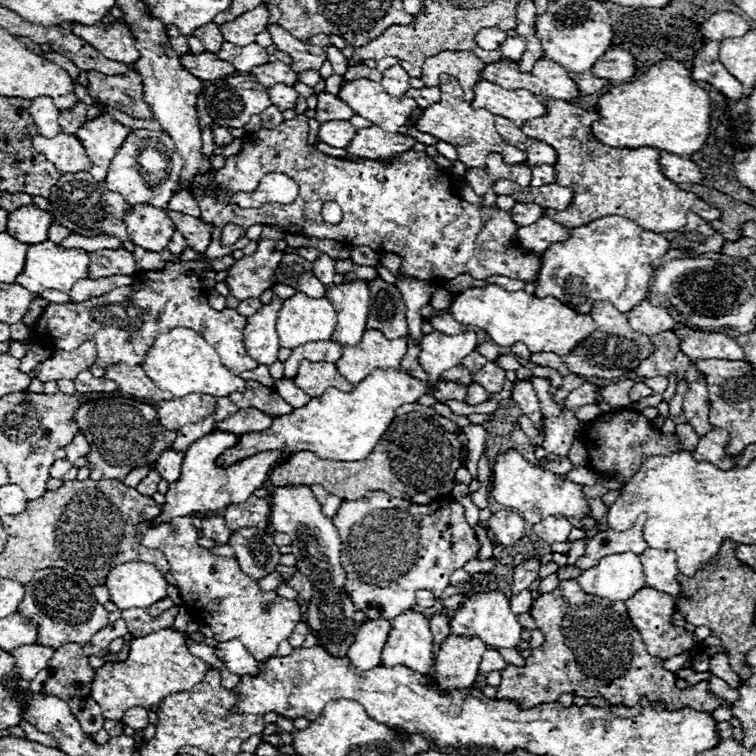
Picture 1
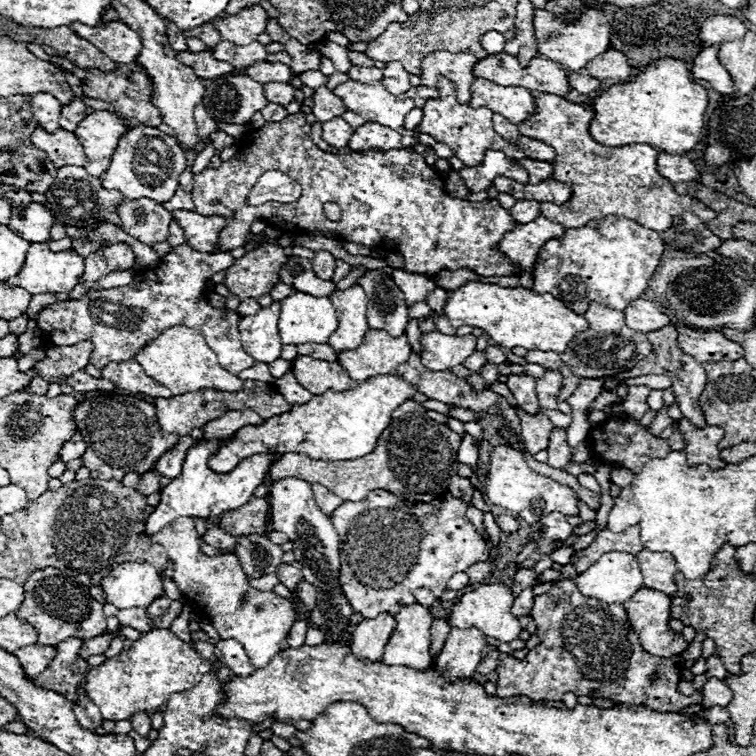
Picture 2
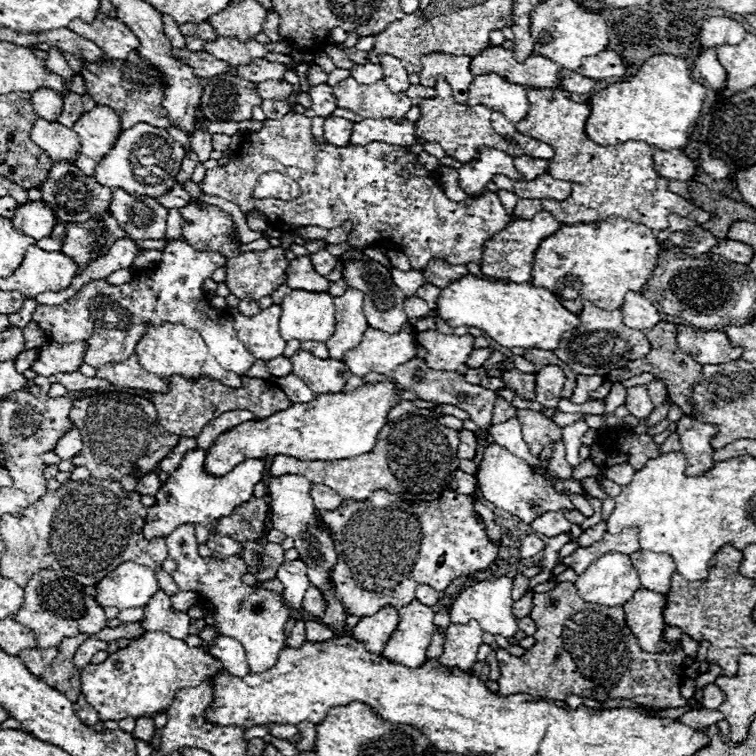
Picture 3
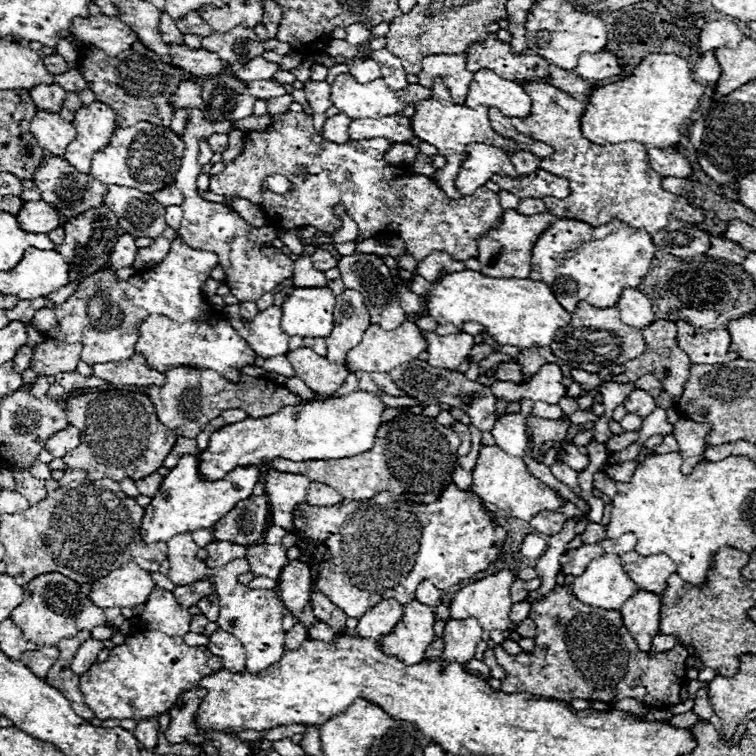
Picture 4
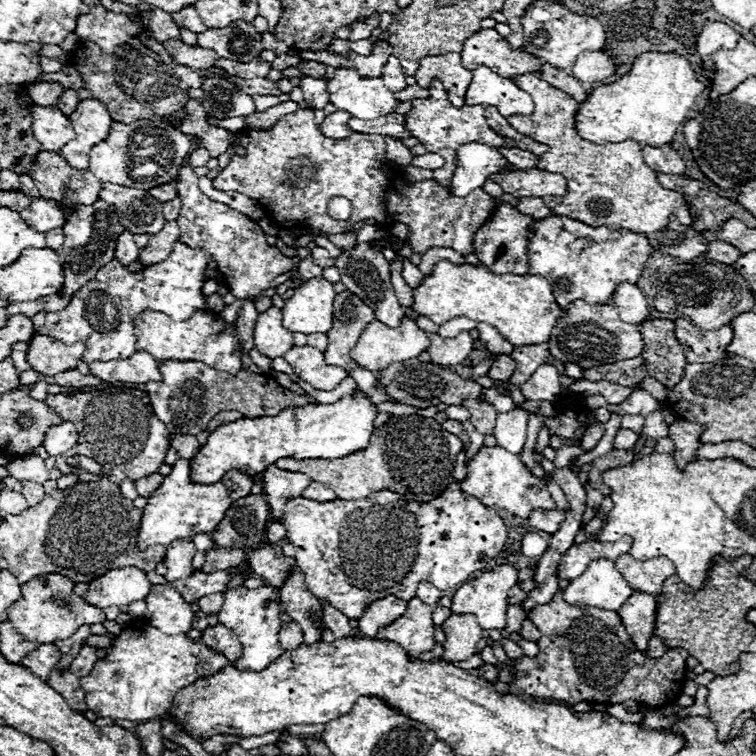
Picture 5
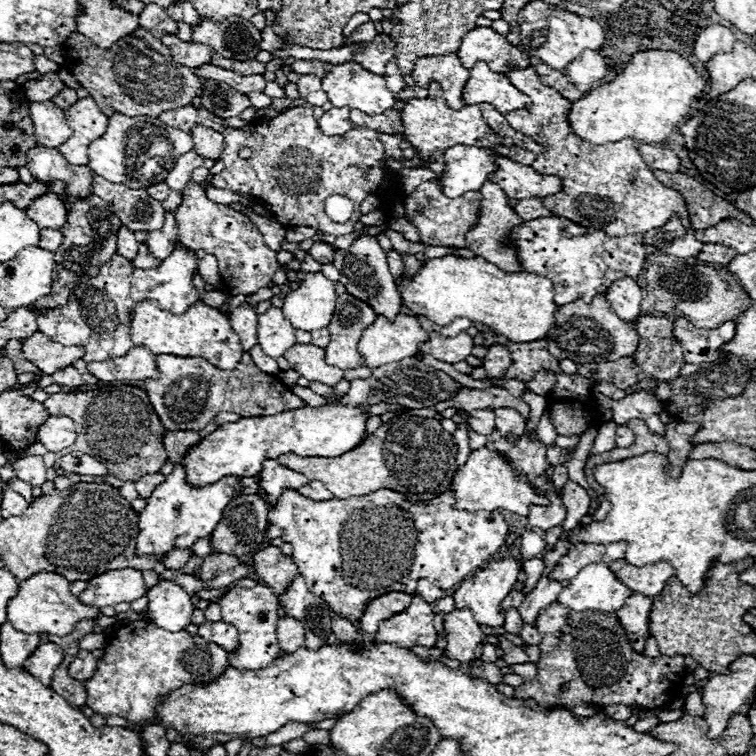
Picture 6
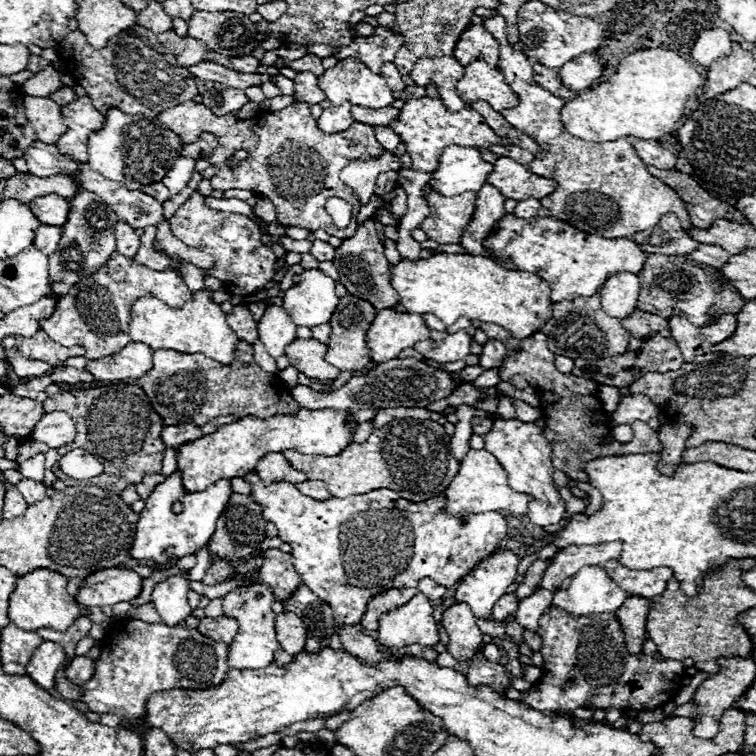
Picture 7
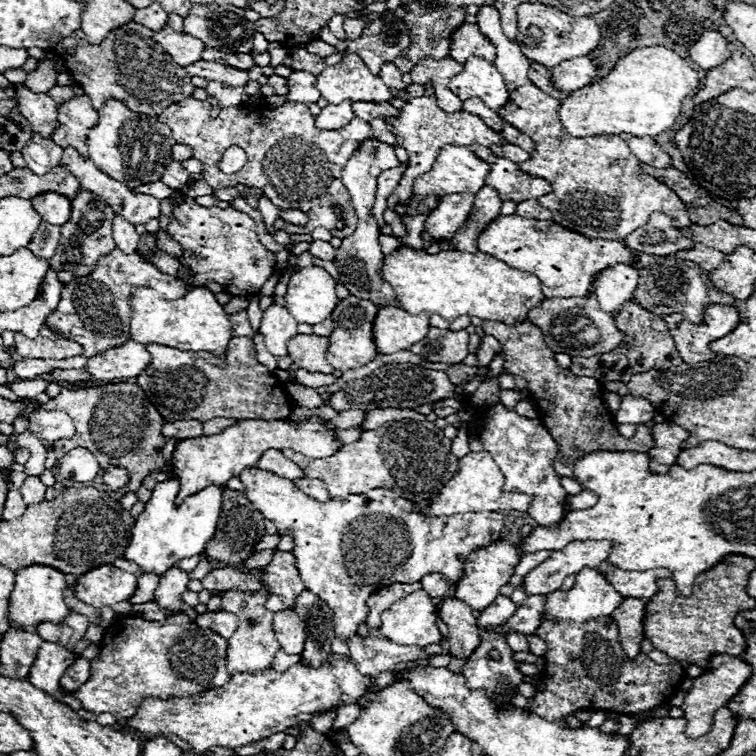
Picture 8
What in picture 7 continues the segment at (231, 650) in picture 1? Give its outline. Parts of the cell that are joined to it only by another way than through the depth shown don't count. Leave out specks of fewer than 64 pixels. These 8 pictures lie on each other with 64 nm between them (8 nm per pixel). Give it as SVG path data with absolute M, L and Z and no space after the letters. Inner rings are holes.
M226 616L202 618L198 622L198 632L204 636L210 636L212 640L220 640L220 642L230 646L234 642L234 636L238 634L238 622L230 620Z

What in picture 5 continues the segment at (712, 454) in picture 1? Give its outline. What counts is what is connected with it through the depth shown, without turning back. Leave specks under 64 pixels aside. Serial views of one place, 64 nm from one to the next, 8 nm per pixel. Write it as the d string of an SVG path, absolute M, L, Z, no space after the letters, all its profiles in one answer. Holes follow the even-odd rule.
M680 420L680 422L670 424L668 438L672 438L674 444L676 444L674 458L678 460L678 468L680 470L684 470L686 464L690 464L690 462L696 460L694 454L702 446L700 434L704 430L706 428L702 428L702 424L694 424L694 422L686 422L686 420Z

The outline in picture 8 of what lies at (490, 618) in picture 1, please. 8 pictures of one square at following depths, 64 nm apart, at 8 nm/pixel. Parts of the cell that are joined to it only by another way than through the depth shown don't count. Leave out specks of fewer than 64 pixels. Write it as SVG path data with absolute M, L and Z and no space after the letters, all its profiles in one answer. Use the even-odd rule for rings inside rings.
M498 540L488 548L480 548L478 552L474 552L474 556L470 556L470 560L466 560L466 568L464 568L466 574L456 584L456 598L466 602L472 610L482 612L498 598L500 588L510 582L518 562L520 562L520 556L516 554L514 546L504 540Z

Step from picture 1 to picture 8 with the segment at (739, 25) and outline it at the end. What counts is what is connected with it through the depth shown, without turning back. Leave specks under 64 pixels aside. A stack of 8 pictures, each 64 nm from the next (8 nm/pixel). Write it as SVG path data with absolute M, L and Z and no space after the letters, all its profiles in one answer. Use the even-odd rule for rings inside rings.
M708 30L708 32L700 34L696 44L690 48L690 58L702 70L710 70L710 68L722 64L722 60L730 58L728 40L718 30Z

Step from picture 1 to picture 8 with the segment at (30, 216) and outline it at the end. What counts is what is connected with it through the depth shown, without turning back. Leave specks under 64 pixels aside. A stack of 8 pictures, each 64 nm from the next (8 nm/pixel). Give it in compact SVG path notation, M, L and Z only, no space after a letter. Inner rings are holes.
M46 192L46 194L32 198L32 206L44 222L54 224L54 226L66 224L70 218L70 210L72 210L70 198L56 194L56 192Z

